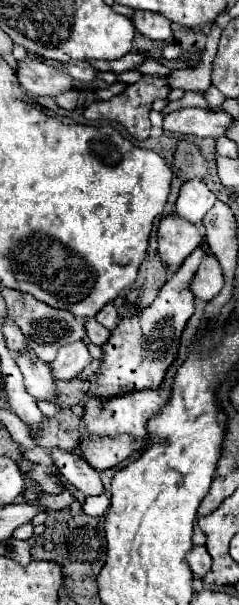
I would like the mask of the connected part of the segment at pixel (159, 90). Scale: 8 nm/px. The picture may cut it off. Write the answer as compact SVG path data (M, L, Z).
M143 75L137 83L131 83L127 85L127 89L121 93L121 95L115 95L113 99L109 101L97 101L89 107L83 109L83 115L87 119L109 119L109 121L117 121L119 125L123 125L131 137L139 139L139 141L145 141L149 137L149 131L151 131L151 121L149 121L149 111L151 111L151 103L155 99L165 99L167 93L169 93L169 83L165 77L149 77L149 75Z

